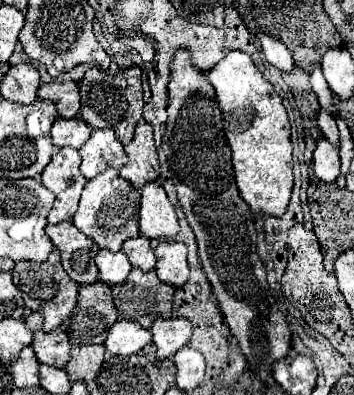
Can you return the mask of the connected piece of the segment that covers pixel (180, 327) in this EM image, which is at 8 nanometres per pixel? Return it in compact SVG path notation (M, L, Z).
M156 318L152 328L152 344L156 346L156 358L172 358L182 346L190 342L192 324L186 318Z

